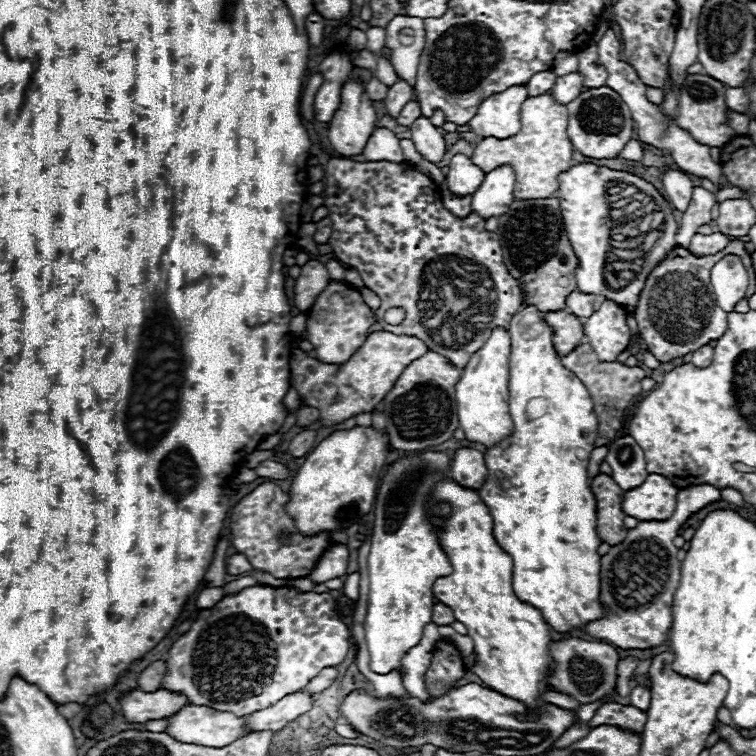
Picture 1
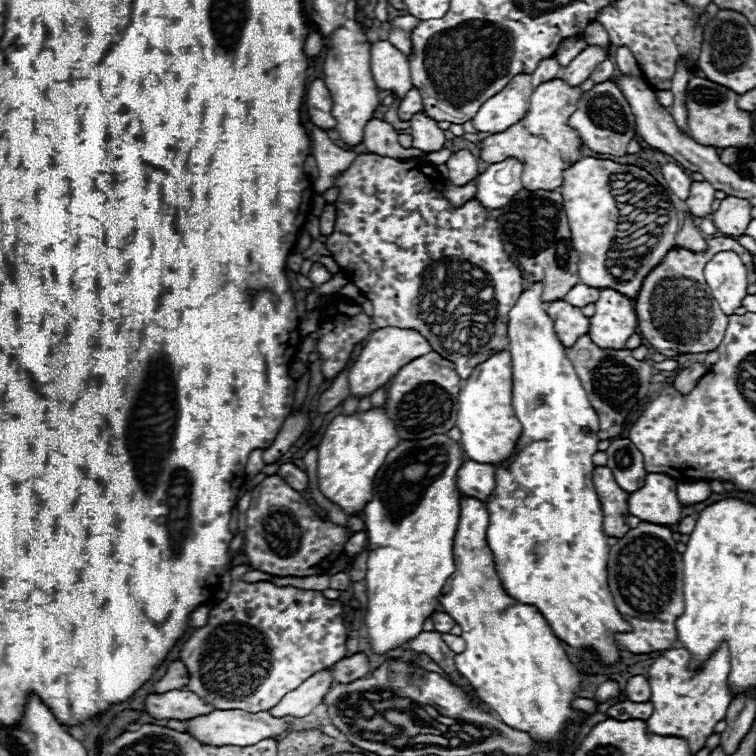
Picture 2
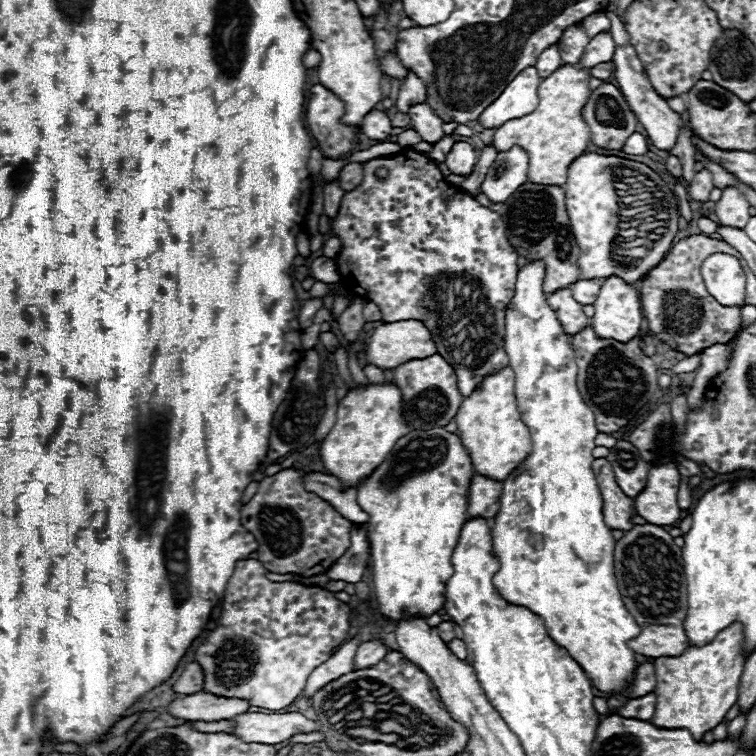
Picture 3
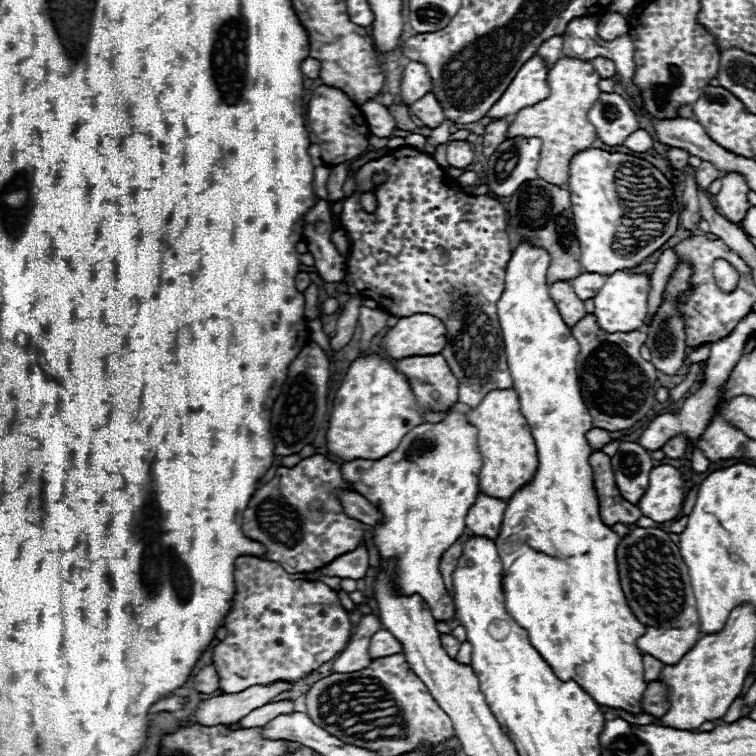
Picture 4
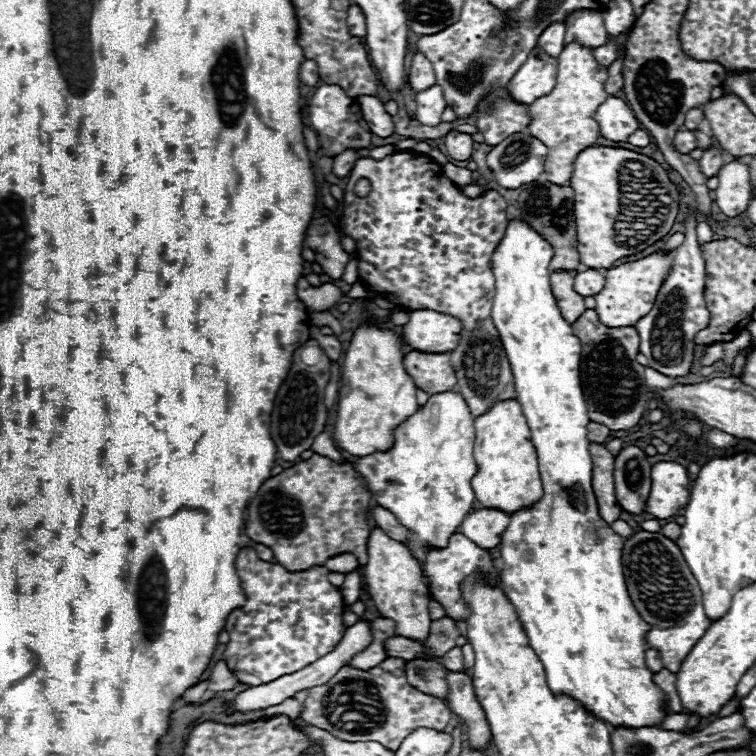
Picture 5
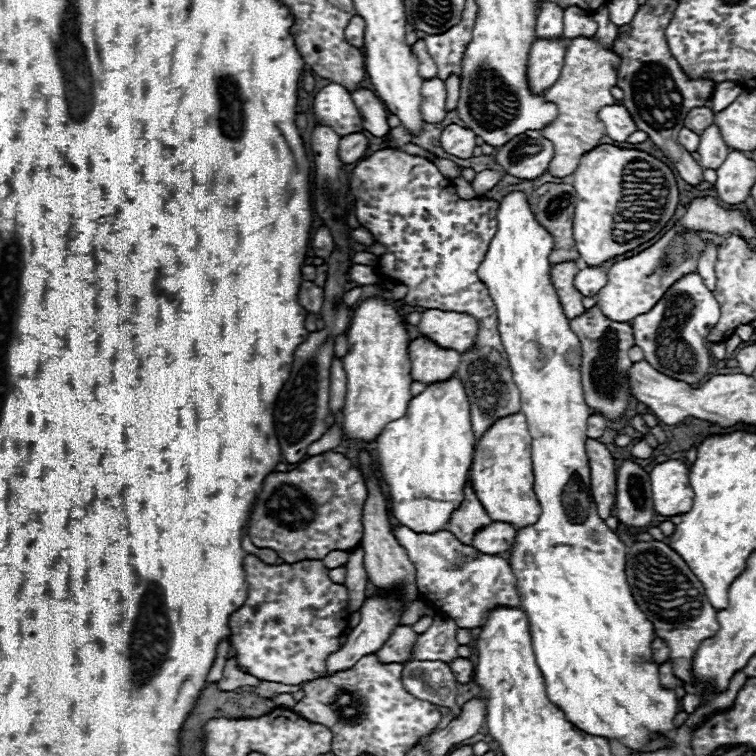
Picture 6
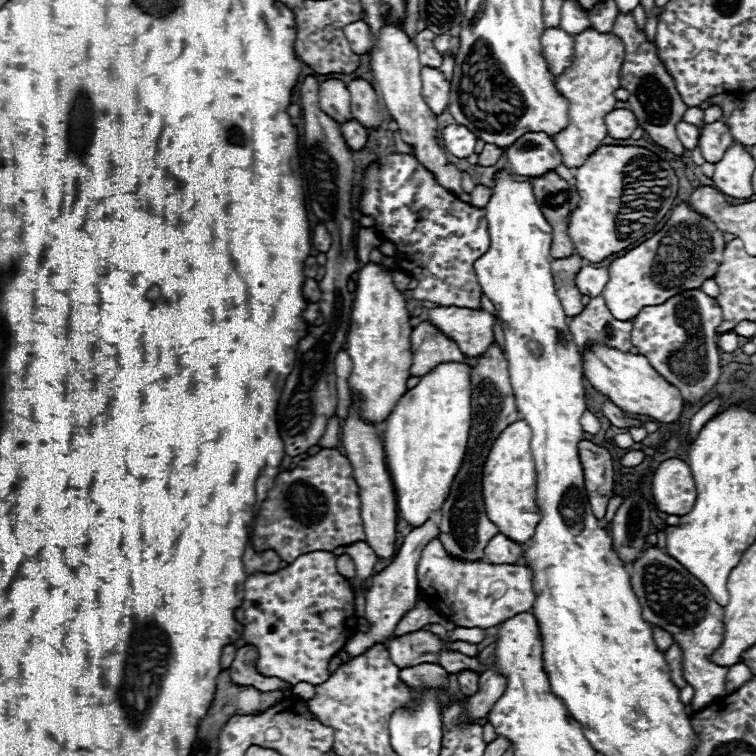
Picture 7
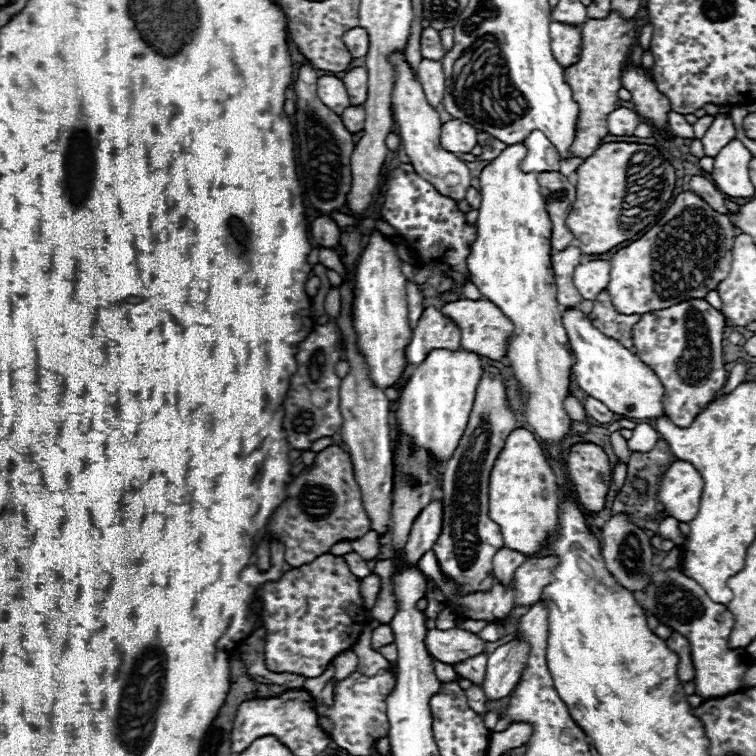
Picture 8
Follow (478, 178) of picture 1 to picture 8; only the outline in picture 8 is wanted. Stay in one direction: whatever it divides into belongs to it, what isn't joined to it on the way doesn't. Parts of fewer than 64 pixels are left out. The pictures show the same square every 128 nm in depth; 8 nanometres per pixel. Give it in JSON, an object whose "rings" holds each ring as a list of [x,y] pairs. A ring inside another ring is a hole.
{"rings":[[[448,120],[442,124],[442,134],[440,134],[440,144],[448,152],[456,154],[466,154],[476,146],[476,128],[462,122],[462,120]]]}

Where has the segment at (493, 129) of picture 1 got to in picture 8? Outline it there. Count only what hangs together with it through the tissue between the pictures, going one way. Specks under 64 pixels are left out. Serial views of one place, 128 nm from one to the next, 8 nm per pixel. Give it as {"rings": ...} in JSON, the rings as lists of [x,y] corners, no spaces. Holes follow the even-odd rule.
{"rings":[[[550,22],[550,40],[556,60],[568,68],[580,60],[582,50],[582,28],[562,22]]]}

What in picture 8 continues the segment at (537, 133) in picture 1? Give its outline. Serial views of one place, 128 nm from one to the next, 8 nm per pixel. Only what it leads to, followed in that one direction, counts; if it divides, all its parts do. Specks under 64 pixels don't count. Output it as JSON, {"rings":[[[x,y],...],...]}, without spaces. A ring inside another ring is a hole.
{"rings":[[[610,12],[610,16],[602,20],[586,20],[582,24],[582,52],[580,60],[572,66],[566,68],[564,78],[570,84],[574,92],[574,100],[580,106],[580,116],[578,116],[578,130],[576,138],[570,146],[572,156],[588,158],[594,154],[594,150],[602,144],[602,138],[608,134],[606,128],[606,118],[608,114],[618,108],[618,90],[622,88],[622,68],[626,66],[626,60],[630,56],[638,24],[632,20],[624,20],[618,12]]]}

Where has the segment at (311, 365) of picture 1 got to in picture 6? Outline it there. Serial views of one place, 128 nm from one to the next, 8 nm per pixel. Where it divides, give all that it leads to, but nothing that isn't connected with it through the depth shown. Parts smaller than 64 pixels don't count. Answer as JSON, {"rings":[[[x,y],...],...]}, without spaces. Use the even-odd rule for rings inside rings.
{"rings":[[[424,310],[418,328],[420,334],[434,340],[438,346],[466,352],[476,342],[478,320],[462,312]]]}

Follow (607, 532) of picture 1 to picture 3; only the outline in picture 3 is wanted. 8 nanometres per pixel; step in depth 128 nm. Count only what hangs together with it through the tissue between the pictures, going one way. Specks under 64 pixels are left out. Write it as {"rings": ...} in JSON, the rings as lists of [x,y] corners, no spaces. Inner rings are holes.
{"rings":[[[596,458],[592,462],[592,470],[598,480],[598,488],[602,492],[602,514],[606,526],[612,530],[628,532],[630,528],[634,528],[632,524],[632,518],[636,516],[636,510],[632,512],[634,500],[620,490],[620,486],[614,480],[612,464],[606,458]]]}

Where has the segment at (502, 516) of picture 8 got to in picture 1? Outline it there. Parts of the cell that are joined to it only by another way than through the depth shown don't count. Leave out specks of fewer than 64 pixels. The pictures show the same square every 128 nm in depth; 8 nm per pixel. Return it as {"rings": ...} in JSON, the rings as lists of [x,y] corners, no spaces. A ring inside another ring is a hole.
{"rings":[[[496,328],[486,344],[470,356],[468,366],[462,370],[462,376],[456,384],[456,402],[458,402],[458,420],[464,436],[470,444],[492,448],[498,440],[504,440],[514,432],[514,422],[508,412],[508,382],[510,382],[510,334],[502,328]]]}

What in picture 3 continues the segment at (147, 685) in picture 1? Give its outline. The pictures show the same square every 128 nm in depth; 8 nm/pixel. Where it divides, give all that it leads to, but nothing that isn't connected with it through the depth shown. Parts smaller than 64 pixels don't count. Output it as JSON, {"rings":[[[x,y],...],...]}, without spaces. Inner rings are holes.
{"rings":[[[190,662],[184,666],[182,676],[174,684],[174,690],[180,694],[190,694],[190,692],[200,692],[204,690],[204,672],[196,662]]]}

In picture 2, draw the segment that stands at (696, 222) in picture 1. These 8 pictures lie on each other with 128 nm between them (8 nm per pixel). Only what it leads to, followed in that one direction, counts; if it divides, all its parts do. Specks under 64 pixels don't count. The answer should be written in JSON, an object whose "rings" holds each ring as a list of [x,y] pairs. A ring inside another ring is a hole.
{"rings":[[[692,182],[690,196],[686,198],[688,212],[692,216],[708,216],[712,214],[712,202],[714,202],[714,188],[708,182]]]}

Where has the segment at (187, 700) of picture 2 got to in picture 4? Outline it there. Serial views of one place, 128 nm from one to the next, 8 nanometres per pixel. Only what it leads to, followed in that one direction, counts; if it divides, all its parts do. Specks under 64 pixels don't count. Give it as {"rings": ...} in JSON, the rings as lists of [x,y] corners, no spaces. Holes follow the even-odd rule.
{"rings":[[[278,682],[266,686],[246,688],[236,694],[222,694],[202,702],[194,714],[200,724],[214,726],[214,724],[234,724],[242,720],[252,710],[272,702],[282,692],[292,692],[296,682]]]}

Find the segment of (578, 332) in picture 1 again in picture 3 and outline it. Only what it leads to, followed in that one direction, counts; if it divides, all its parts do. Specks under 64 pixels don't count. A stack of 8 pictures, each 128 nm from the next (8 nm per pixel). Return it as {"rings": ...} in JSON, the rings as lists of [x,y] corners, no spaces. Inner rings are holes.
{"rings":[[[560,288],[558,292],[550,294],[548,304],[550,304],[550,308],[554,308],[564,332],[570,334],[570,336],[580,332],[590,322],[590,318],[582,312],[582,304],[578,304],[572,298],[570,288]]]}

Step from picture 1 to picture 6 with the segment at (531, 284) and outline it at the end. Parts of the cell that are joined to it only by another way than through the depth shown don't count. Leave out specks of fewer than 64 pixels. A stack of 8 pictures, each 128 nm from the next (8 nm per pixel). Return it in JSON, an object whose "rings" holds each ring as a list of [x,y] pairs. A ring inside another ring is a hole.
{"rings":[[[548,182],[528,194],[528,204],[536,220],[554,236],[554,252],[560,250],[568,252],[568,254],[552,254],[550,262],[558,264],[580,258],[572,236],[576,190],[570,184]]]}

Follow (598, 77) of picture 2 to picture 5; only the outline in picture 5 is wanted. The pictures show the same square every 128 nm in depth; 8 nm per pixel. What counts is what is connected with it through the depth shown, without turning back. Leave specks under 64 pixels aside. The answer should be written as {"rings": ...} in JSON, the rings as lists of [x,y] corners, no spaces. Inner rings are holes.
{"rings":[[[608,34],[608,40],[610,40],[610,44],[604,44],[604,46],[600,46],[600,48],[594,50],[594,58],[602,66],[606,66],[606,68],[616,60],[616,42],[614,42],[614,36]]]}

